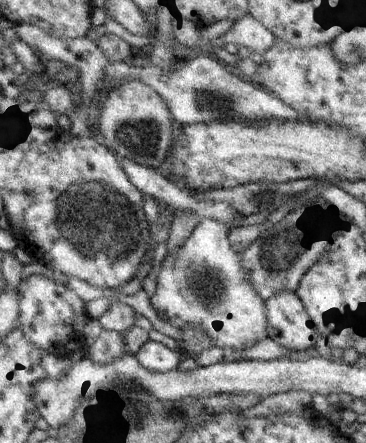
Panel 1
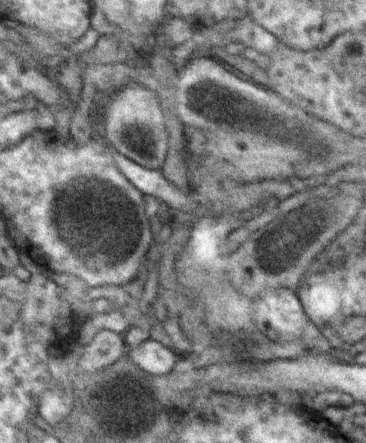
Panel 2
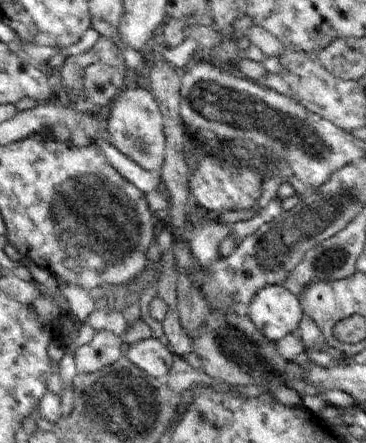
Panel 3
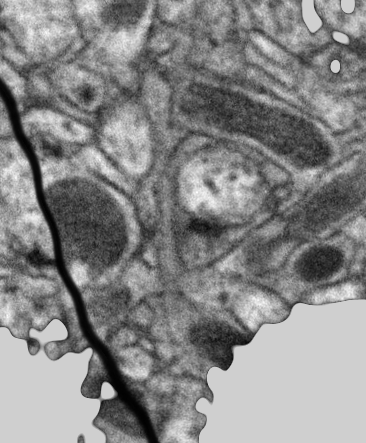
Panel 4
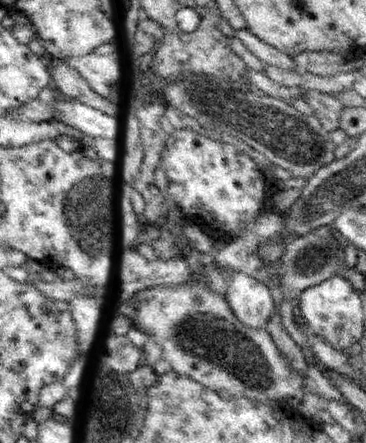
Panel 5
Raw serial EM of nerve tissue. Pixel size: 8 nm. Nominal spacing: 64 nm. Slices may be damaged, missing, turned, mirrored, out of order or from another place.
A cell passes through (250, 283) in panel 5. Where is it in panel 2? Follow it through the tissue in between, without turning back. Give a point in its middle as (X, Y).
(281, 318)

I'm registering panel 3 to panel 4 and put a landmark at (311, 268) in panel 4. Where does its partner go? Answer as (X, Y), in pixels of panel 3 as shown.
(318, 264)

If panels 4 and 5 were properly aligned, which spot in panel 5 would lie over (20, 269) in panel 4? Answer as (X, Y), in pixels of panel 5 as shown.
(31, 273)

